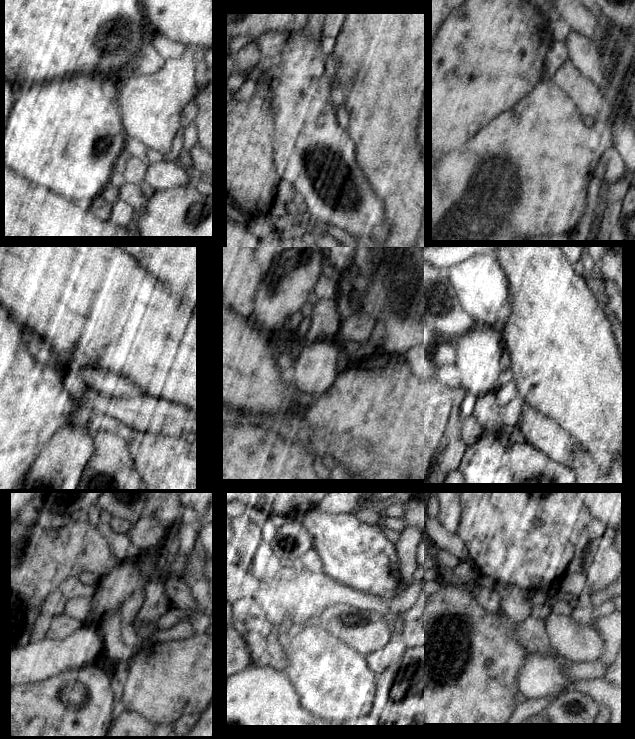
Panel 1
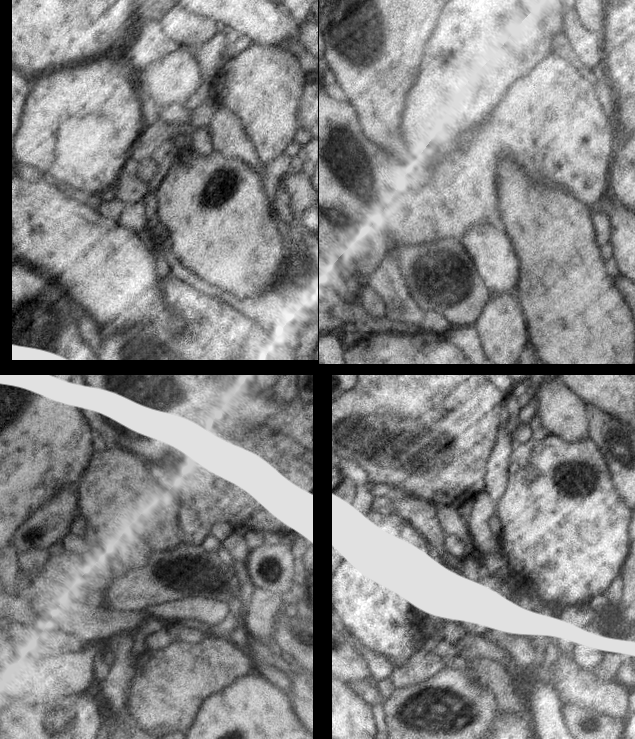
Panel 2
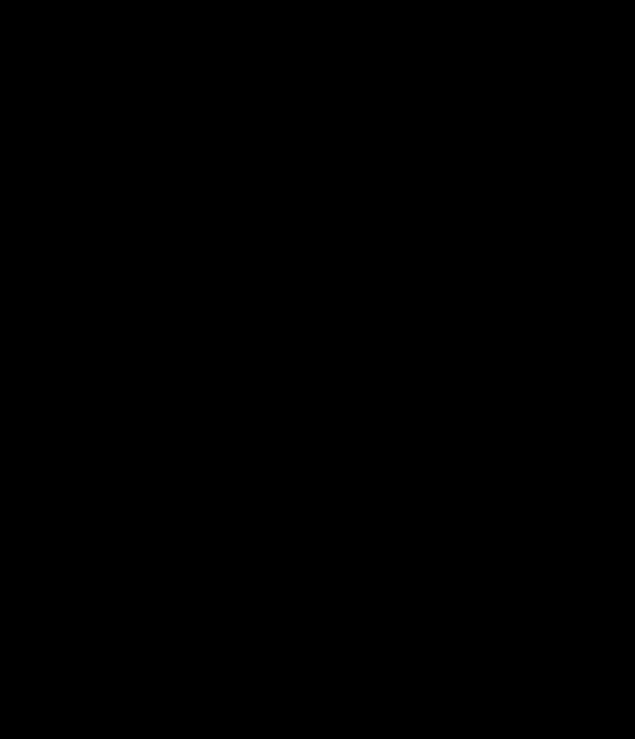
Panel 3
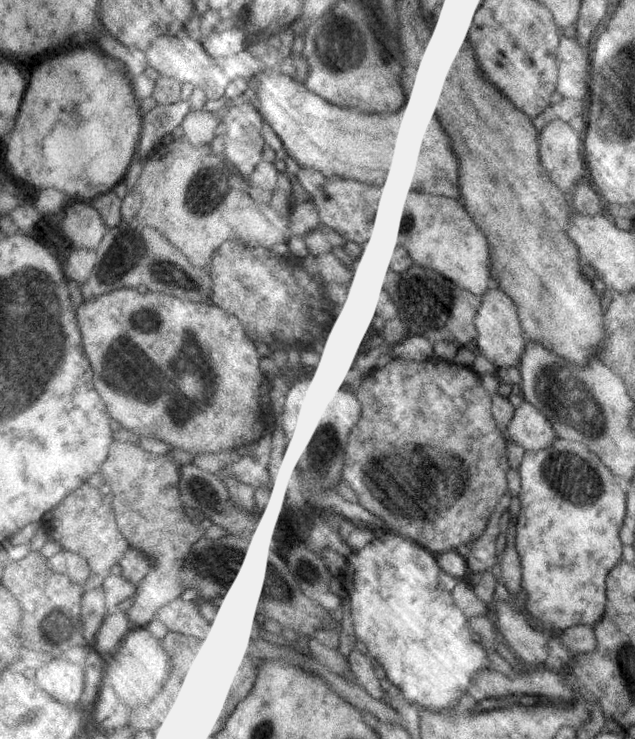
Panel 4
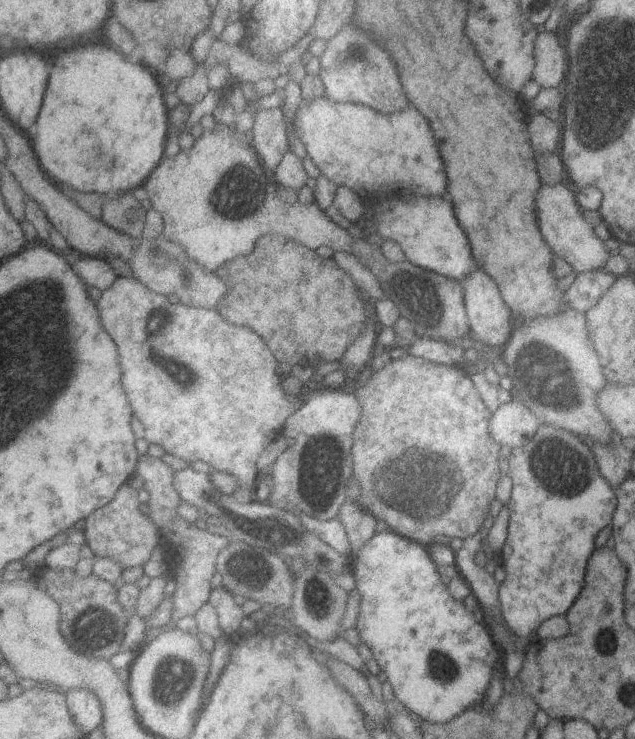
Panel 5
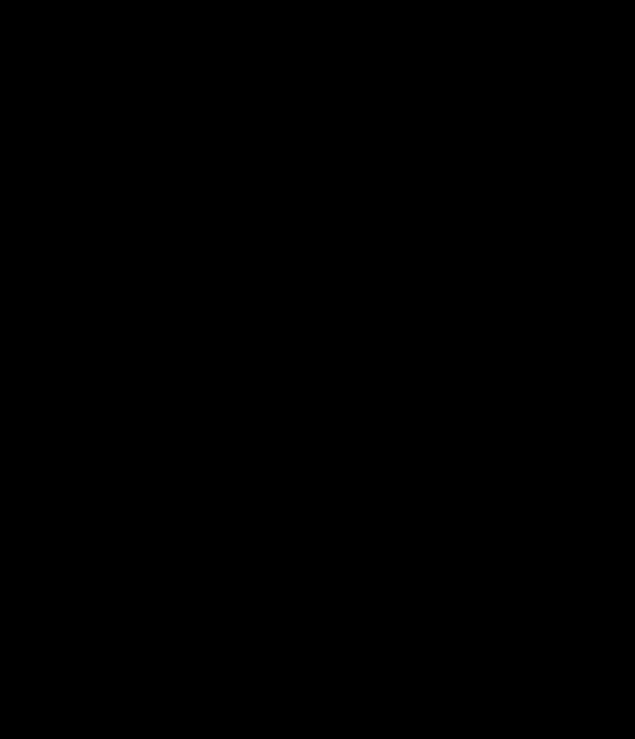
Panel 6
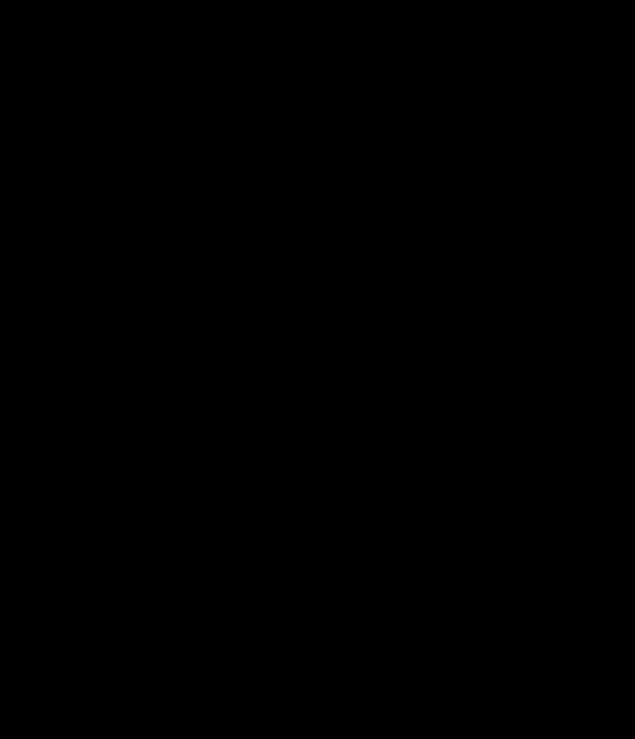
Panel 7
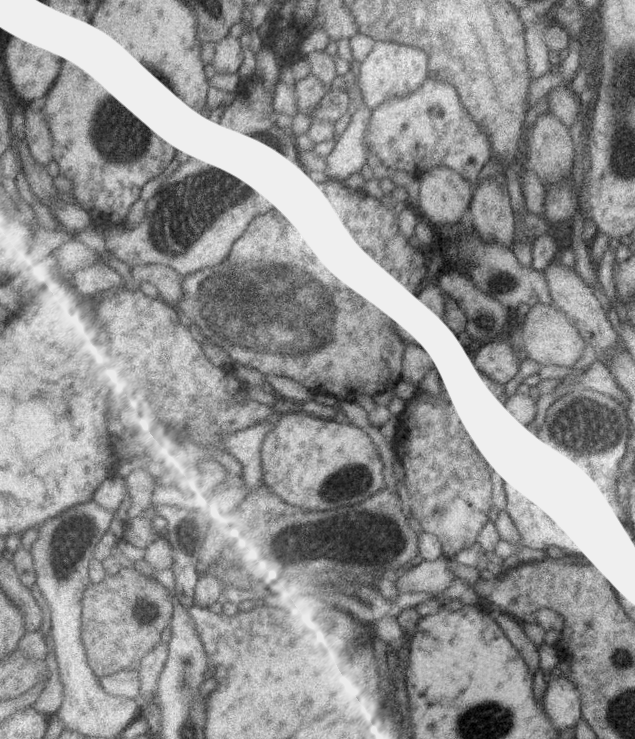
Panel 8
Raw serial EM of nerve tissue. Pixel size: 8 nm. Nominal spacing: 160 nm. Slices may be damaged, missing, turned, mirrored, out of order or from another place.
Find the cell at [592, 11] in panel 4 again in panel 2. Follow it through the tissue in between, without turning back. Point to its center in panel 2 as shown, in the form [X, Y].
[589, 6]

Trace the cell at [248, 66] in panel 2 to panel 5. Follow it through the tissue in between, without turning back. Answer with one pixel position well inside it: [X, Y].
[271, 140]

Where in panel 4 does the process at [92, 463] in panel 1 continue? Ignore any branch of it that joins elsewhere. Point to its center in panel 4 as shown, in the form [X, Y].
[148, 502]

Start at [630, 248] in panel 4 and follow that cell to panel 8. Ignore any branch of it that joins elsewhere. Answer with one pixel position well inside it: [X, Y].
[550, 151]

